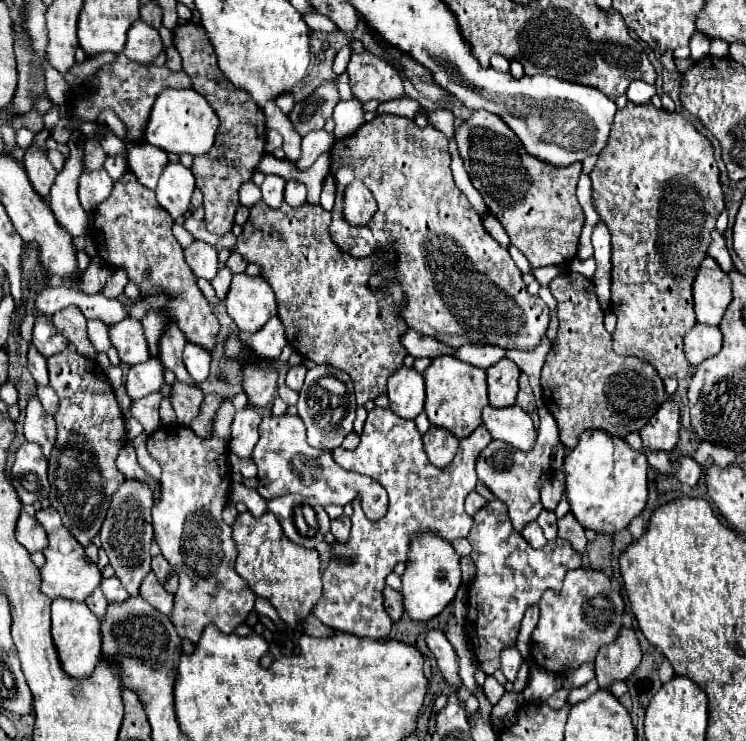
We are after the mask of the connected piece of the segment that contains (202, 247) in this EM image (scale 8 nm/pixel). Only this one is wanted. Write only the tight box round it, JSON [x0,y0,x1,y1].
[184,241,220,281]

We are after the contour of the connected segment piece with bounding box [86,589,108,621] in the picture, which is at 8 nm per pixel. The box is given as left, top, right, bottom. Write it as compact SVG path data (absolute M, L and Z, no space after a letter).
M96 589L88 599L86 599L86 605L98 615L98 619L102 621L102 617L106 617L106 607L108 607L108 599L106 599L106 595L100 591L100 589Z

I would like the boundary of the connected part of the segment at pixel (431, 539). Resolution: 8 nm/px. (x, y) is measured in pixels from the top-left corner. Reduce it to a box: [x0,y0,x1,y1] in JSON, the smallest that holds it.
[402,535,460,621]

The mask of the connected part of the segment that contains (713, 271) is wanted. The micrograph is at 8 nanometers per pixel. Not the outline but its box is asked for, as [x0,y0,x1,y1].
[694,257,730,325]

